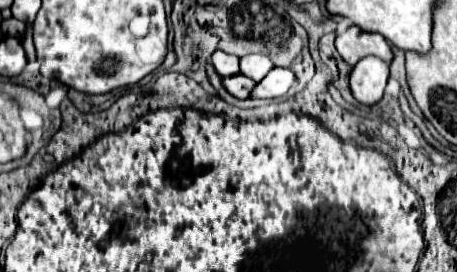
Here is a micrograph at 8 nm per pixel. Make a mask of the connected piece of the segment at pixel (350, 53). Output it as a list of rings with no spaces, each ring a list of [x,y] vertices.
[[[351,26],[343,34],[339,34],[335,38],[335,46],[337,46],[339,54],[343,56],[343,60],[351,66],[355,66],[359,58],[369,56],[369,54],[379,56],[385,62],[391,62],[391,58],[393,58],[391,48],[381,34],[365,32],[359,26]]]

